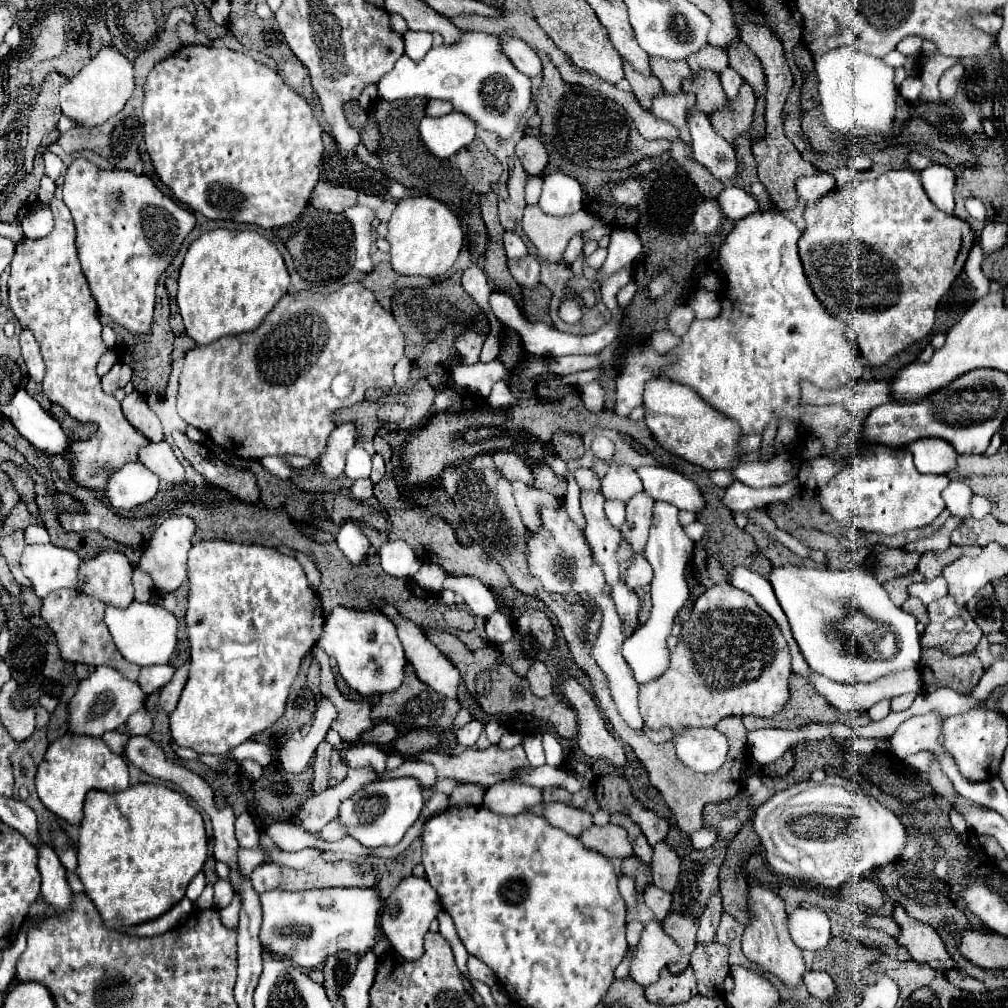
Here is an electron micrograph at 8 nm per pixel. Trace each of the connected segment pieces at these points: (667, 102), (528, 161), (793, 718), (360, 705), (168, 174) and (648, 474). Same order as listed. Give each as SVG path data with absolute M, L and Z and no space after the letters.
M663 94L663 96L657 96L653 100L653 106L651 106L651 112L657 116L657 118L663 118L667 122L671 122L677 130L679 130L679 138L689 146L689 126L687 126L687 114L689 110L695 106L695 98L693 94Z
M523 136L517 144L515 154L521 158L521 164L527 174L543 174L549 164L549 152L545 144L535 136Z
M799 674L789 678L789 700L777 718L745 716L743 724L749 732L761 728L795 728L803 722L847 722L847 714L833 708L815 688Z
M313 648L315 658L321 664L321 694L327 698L339 712L337 720L331 724L330 729L339 732L343 742L355 742L365 730L373 726L373 720L369 716L369 702L367 700L349 700L345 698L337 686L335 686L335 676L331 672L329 656L321 648Z
M183 46L179 48L177 54L165 58L159 62L147 76L145 82L145 102L143 102L143 130L145 130L145 144L147 152L153 160L153 166L161 178L161 182L171 188L175 198L183 204L187 204L191 210L201 212L209 220L233 220L233 222L243 222L243 224L257 224L261 228L281 228L285 224L291 224L297 220L297 216L305 210L309 196L319 182L319 166L321 166L321 156L323 156L323 140L321 140L321 124L315 120L313 110L301 98L295 94L283 80L281 76L269 68L267 64L241 54L233 52L229 48L207 48L207 46Z
M641 466L637 472L643 480L643 488L653 500L665 500L675 504L679 510L691 512L701 512L705 508L706 502L699 488L683 474L659 466Z

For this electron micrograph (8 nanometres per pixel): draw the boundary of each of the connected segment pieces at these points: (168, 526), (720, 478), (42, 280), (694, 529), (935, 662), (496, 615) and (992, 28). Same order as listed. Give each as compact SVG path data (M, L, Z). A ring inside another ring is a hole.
M169 516L163 520L161 526L157 526L137 562L137 568L153 578L153 584L157 590L169 594L175 592L185 580L187 580L187 552L191 548L191 540L195 536L195 520L189 516Z
M709 470L709 478L713 484L717 484L719 488L727 488L735 478L727 472L727 470Z
M59 186L55 190L55 198L51 200L51 212L55 226L49 236L37 240L23 236L15 246L7 282L9 308L15 314L21 330L33 332L41 348L47 366L43 378L45 396L51 402L63 406L80 422L99 424L95 436L83 442L73 442L75 462L71 464L71 472L73 480L79 486L101 490L109 470L115 470L125 462L135 462L139 448L149 444L149 438L145 438L141 432L137 432L137 428L129 424L115 396L107 396L99 386L95 366L101 354L107 352L107 346L101 340L97 304L79 266L75 250L75 226L67 206L61 200Z
M693 522L693 524L689 524L689 526L683 526L683 530L685 530L685 534L693 540L693 542L697 542L697 540L701 540L703 538L703 534L705 534L705 526L701 524L701 522Z
M935 648L923 650L919 672L925 678L925 692L933 692L941 686L953 688L957 692L969 692L977 686L979 678L983 676L981 662L973 656L947 656Z
M501 610L493 612L493 614L487 618L485 630L487 630L487 638L489 638L493 644L503 644L503 642L509 642L509 640L513 638L513 626L511 626L509 618L507 618Z
M977 14L973 16L973 24L991 36L997 36L1001 30L1003 18L999 14Z

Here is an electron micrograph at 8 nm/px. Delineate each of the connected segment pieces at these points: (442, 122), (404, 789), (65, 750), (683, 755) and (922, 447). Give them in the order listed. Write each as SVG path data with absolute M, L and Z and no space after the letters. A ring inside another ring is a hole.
M449 112L439 118L425 116L419 124L419 134L425 146L439 158L449 158L459 148L471 144L475 130L477 126L473 120L461 112Z
M395 778L385 782L373 782L341 806L341 818L349 828L349 834L367 848L397 846L407 830L417 822L423 808L423 792L413 778Z
M71 732L59 736L47 746L43 762L39 764L35 776L35 788L39 800L55 816L71 824L79 824L79 820L83 818L83 802L89 790L101 788L107 792L119 792L125 790L127 786L129 786L129 772L127 762L121 754L111 752L101 738L73 736Z
M681 728L681 732L673 734L673 746L677 758L693 772L717 772L727 756L727 740L715 728Z
M921 438L907 446L915 456L915 466L923 474L947 474L957 468L957 452L941 438Z

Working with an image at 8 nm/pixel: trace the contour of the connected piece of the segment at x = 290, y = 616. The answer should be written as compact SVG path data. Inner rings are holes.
M209 540L209 542L193 544L191 554L189 554L189 582L191 582L189 584L191 590L189 590L189 606L187 606L185 618L187 618L187 626L189 626L187 630L189 630L189 644L191 644L191 672L189 672L185 690L181 694L181 700L171 714L171 734L173 734L173 740L177 742L177 746L181 746L181 748L191 748L201 754L225 754L225 752L233 750L235 746L239 746L241 742L251 740L255 734L263 732L265 728L269 728L271 724L275 724L279 720L279 716L285 710L289 688L299 672L301 658L315 646L315 642L321 634L323 610L321 610L319 598L313 594L313 590L307 584L301 564L295 558L281 554L275 548L267 548L267 546L259 546L259 544L235 544L235 542L225 542L225 540Z

